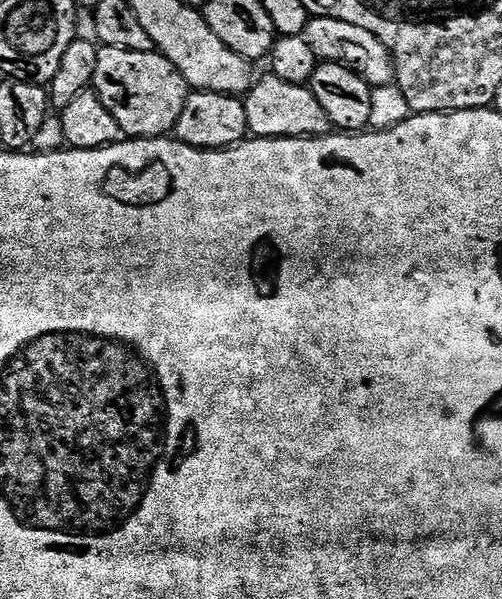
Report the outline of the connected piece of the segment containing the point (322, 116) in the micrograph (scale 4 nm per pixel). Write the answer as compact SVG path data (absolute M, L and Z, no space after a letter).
M271 74L265 76L265 80L257 79L243 97L246 122L253 137L277 140L287 136L326 136L333 131L326 110L314 98L311 87L282 82L282 78Z

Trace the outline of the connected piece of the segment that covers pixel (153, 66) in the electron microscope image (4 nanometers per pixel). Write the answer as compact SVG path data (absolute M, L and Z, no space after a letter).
M105 47L100 48L98 66L94 66L92 88L128 138L168 136L176 127L178 114L182 114L190 91L184 75L159 51L135 52Z

